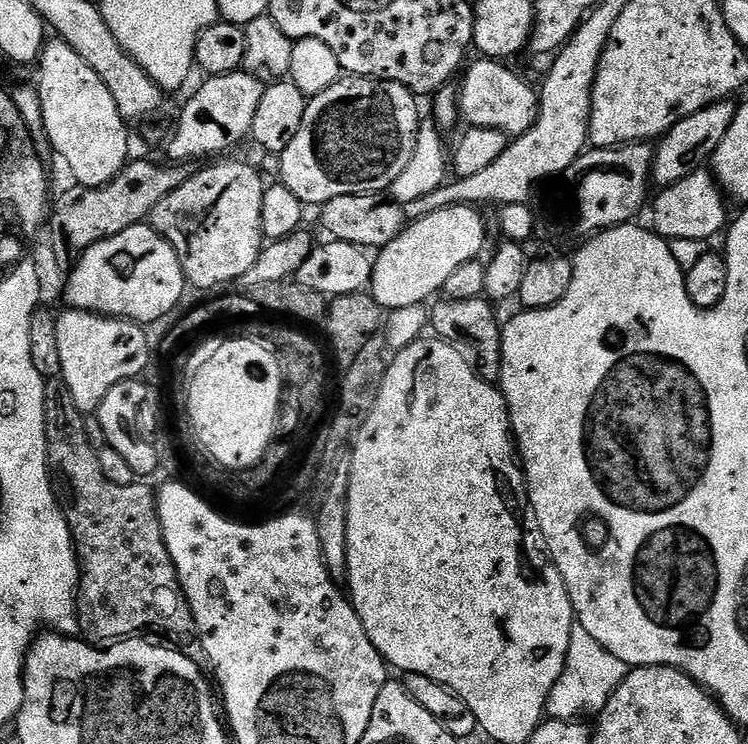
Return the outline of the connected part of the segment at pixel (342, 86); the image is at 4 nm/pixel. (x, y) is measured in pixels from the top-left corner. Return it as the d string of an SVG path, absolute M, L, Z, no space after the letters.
M345 75L334 82L330 90L322 90L322 94L308 100L302 126L298 126L298 134L294 134L294 142L279 153L279 183L287 186L305 206L323 206L330 202L330 198L387 193L394 178L406 170L414 154L414 142L422 123L416 103L418 100L414 93L398 82Z

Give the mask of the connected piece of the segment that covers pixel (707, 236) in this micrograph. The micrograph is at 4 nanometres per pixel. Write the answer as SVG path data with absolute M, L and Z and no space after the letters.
M701 170L692 172L686 178L671 184L669 188L660 188L651 201L652 204L652 224L651 231L658 236L663 236L665 240L674 239L700 239L711 241L711 236L716 236L725 231L729 223L728 208L726 197L719 184L716 183L716 177L711 171Z

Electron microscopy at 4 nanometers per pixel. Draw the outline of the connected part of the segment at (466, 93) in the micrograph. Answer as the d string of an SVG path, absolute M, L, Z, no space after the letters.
M477 59L477 64L469 63L463 73L464 81L458 84L458 99L460 101L460 114L465 125L474 128L489 128L503 132L509 138L526 134L532 123L536 121L538 107L538 92L531 88L520 76L515 76L508 69L507 63Z

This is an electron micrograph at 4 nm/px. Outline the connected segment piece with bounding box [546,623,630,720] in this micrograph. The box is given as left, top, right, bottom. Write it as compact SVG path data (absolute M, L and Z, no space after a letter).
M573 623L570 634L570 650L566 650L566 662L558 682L552 687L548 699L547 715L554 720L580 720L595 717L604 707L606 702L622 686L628 677L629 665L622 662L622 658L614 658L598 638L586 634L581 624Z

